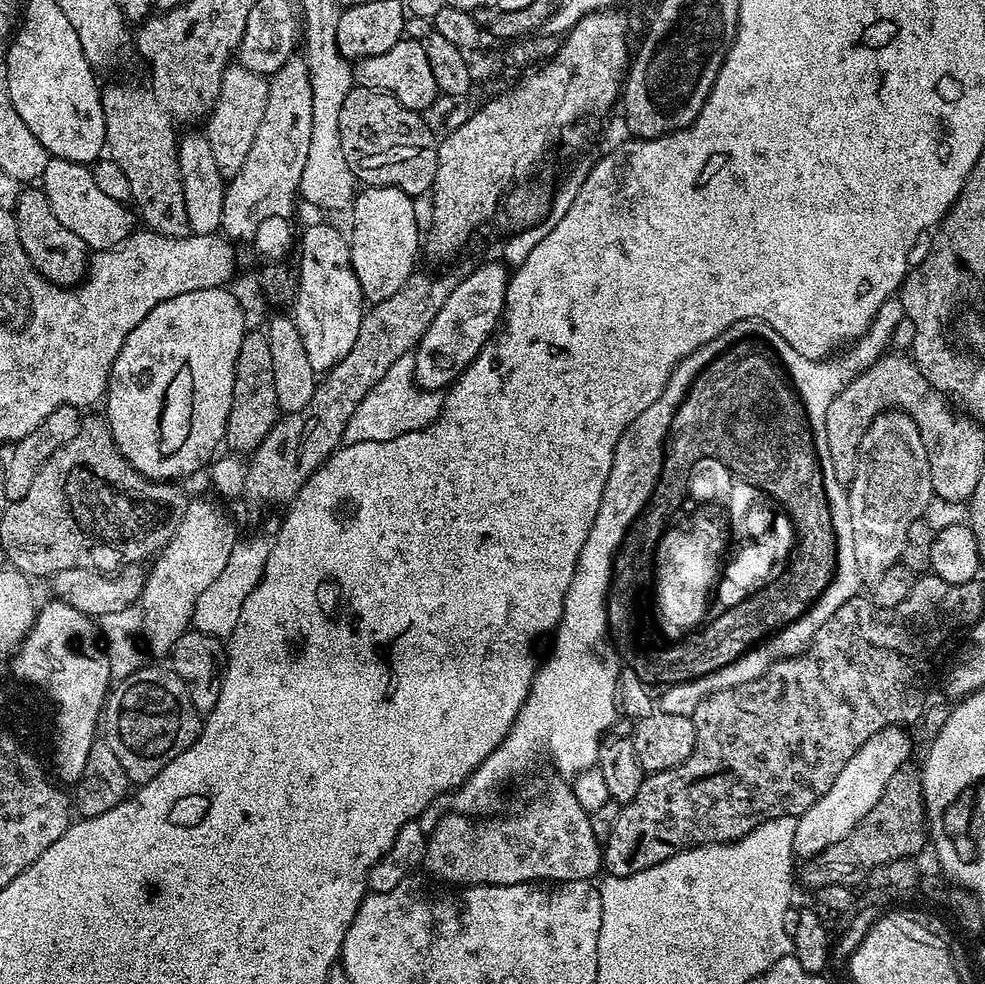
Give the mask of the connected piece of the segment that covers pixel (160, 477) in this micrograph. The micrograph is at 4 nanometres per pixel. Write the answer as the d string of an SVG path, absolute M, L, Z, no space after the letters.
M227 287L211 288L210 290L190 290L186 294L178 294L174 298L164 300L134 330L130 330L128 337L122 342L122 350L118 350L118 358L110 370L106 405L108 416L106 423L112 432L116 449L128 459L130 466L138 470L147 480L157 482L180 482L183 476L192 476L200 467L207 465L217 455L216 447L224 444L224 431L230 418L230 402L234 394L234 370L238 362L238 350L242 350L242 338L246 331L244 325L244 308L234 293L228 292Z

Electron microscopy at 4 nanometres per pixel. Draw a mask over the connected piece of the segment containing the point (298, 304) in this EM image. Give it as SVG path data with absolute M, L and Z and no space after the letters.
M312 224L304 232L304 237L299 237L300 268L298 267L298 287L294 301L294 319L302 343L306 346L307 359L317 374L329 372L350 350L354 347L354 338L358 338L358 326L362 326L362 318L366 311L366 299L360 289L359 280L351 266L351 250L349 237L332 224Z

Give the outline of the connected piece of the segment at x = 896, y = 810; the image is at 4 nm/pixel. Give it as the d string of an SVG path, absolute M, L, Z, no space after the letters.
M912 766L900 768L886 784L878 804L852 830L846 838L834 842L812 857L803 866L813 889L827 884L863 885L876 869L895 860L919 857L929 839L928 821L924 811L924 787L919 771Z

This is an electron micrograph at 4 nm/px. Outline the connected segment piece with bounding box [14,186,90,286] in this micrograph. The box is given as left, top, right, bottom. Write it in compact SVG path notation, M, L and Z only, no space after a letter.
M36 186L25 187L16 199L14 215L22 250L26 250L26 258L30 258L33 266L52 284L79 285L88 270L90 250L82 242L82 238L78 238L78 234L66 230L66 226L62 226L62 222L54 218L43 191Z

